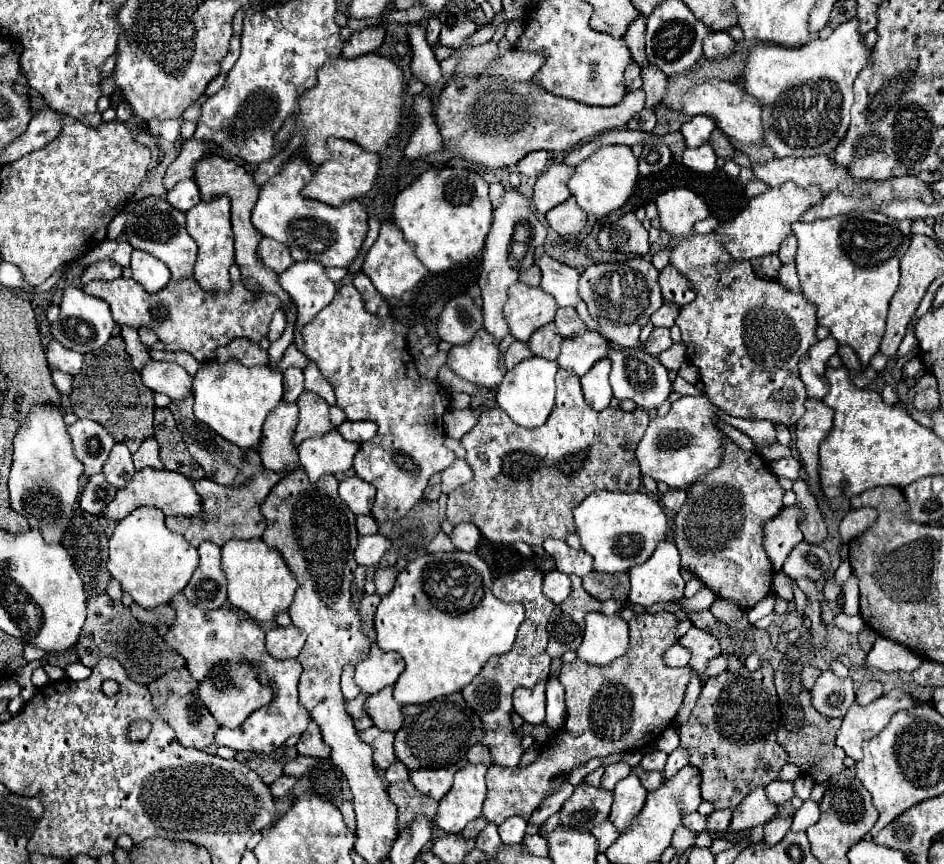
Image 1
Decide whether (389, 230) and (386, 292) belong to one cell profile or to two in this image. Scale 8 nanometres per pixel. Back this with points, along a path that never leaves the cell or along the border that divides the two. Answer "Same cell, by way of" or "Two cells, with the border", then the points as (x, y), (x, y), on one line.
Same cell, by way of (399, 243), (392, 280)

